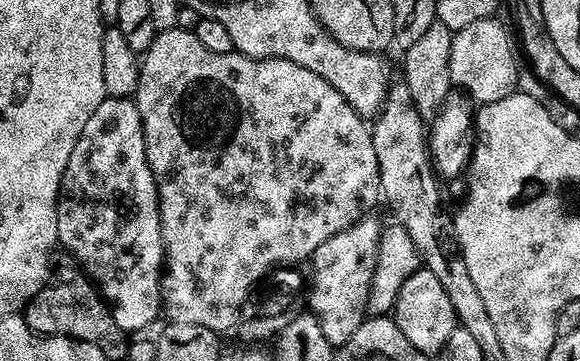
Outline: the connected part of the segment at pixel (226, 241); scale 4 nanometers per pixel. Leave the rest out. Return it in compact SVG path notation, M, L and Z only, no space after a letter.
M176 26L164 32L156 32L149 50L142 53L139 66L139 81L137 82L137 90L133 99L137 110L141 114L141 126L145 134L145 154L147 155L147 161L155 179L155 185L159 191L159 213L161 214L161 234L163 235L163 307L161 312L164 317L168 316L166 319L170 323L194 322L197 326L209 326L209 330L226 334L230 330L231 324L233 328L233 326L240 323L241 315L239 316L239 307L242 304L246 305L248 303L255 285L271 269L280 266L295 266L300 263L298 260L310 261L314 257L317 246L321 246L321 242L333 238L333 234L346 232L349 226L353 226L357 221L363 219L365 213L374 206L375 200L377 204L377 201L380 199L377 150L373 150L373 138L371 137L371 128L368 121L364 117L359 116L357 110L353 110L353 106L349 106L349 102L345 102L345 98L341 98L341 94L337 94L337 90L333 90L333 86L329 86L329 82L325 82L325 78L321 78L321 74L313 74L313 70L305 70L305 66L297 66L297 62L289 62L285 58L254 60L248 56L242 56L242 54L236 51L226 52L225 54L213 54L213 50L205 50L205 46L201 46L201 42L196 38L194 32Z

